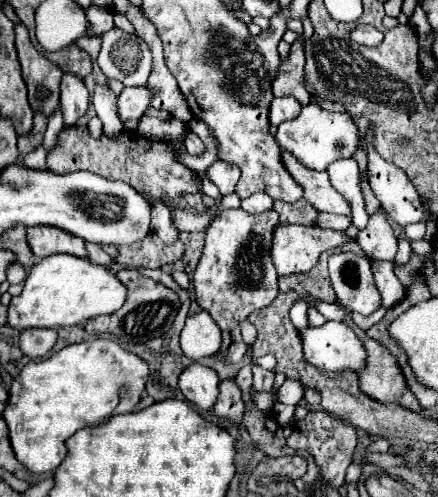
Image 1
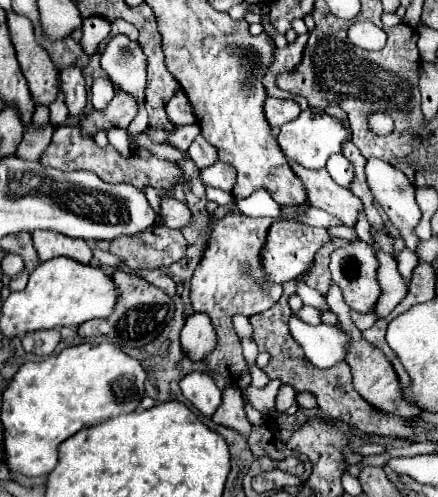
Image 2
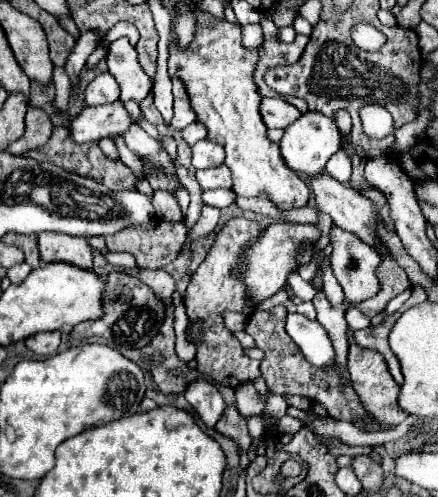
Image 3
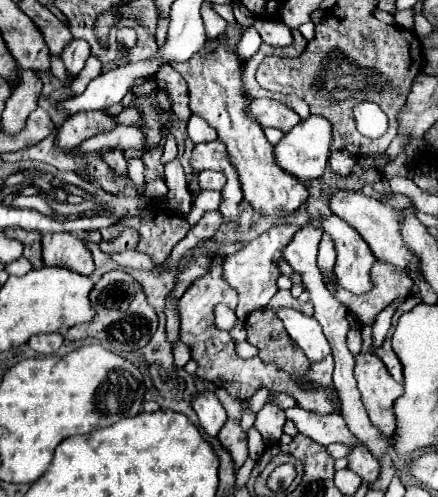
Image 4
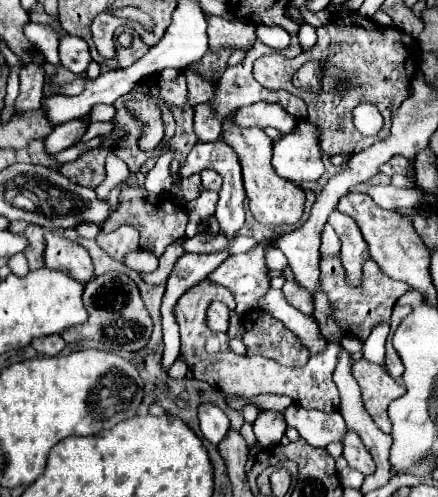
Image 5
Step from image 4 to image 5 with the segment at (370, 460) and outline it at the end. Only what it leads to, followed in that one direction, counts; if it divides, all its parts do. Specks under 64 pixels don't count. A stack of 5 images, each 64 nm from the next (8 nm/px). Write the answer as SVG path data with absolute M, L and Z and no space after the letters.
M348 432L348 434L344 436L344 442L342 442L342 444L344 444L344 454L342 454L342 456L346 458L346 462L348 462L350 468L362 472L364 476L374 474L376 464L374 464L374 460L372 460L370 452L364 448L362 440L360 440L354 432Z

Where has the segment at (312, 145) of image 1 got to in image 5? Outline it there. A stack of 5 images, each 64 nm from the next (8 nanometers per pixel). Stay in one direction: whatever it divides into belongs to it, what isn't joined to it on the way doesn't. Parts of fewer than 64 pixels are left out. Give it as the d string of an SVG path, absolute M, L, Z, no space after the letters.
M300 120L290 134L274 142L272 166L282 178L288 178L296 184L318 180L324 174L320 128L310 120Z

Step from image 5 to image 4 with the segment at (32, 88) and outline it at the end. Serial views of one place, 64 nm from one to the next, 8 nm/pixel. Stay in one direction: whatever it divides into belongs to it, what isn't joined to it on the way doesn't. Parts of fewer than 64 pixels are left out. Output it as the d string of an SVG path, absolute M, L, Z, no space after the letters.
M20 70L22 84L12 90L12 96L6 100L2 112L2 132L8 136L16 136L28 118L28 114L36 108L36 100L42 88L42 82L36 72Z

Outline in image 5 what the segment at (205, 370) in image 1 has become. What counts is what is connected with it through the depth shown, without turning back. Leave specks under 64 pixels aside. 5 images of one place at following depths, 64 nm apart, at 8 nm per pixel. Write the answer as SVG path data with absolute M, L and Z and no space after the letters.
M204 402L198 406L198 418L200 418L200 430L204 438L208 438L212 444L218 444L224 438L224 432L228 432L230 422L226 414L210 402Z

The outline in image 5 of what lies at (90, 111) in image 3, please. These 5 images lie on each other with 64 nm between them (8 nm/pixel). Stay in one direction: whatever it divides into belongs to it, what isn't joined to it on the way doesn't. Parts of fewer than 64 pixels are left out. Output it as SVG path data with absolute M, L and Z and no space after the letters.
M88 116L86 118L76 118L76 120L70 120L66 124L56 126L54 132L44 138L44 144L46 144L48 152L58 154L60 150L74 146L86 134L88 126L90 126L90 118Z

